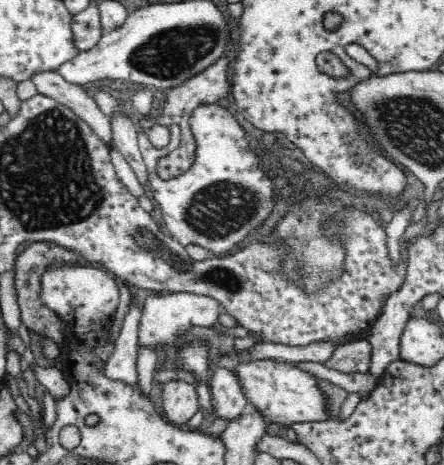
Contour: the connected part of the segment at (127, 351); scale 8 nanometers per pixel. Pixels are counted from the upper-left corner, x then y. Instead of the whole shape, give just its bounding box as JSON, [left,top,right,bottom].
[102,307,141,387]

